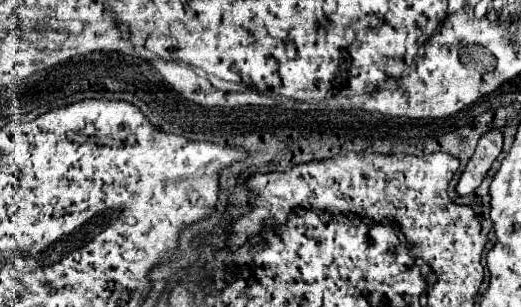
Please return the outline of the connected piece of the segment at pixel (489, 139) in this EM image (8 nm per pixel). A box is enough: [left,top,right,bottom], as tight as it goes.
[456,129,502,195]

